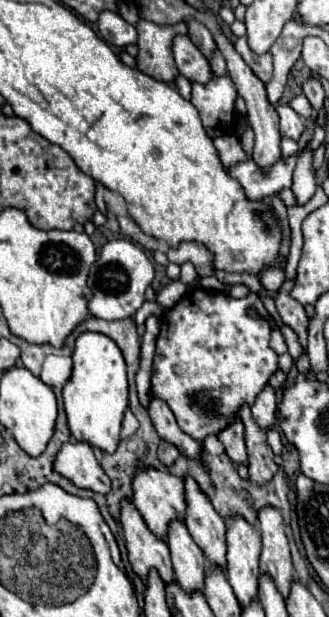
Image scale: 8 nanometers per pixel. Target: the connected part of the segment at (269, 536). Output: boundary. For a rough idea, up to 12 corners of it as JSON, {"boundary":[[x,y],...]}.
{"boundary":[[258,510],[260,570],[286,598],[294,580],[282,514]]}

